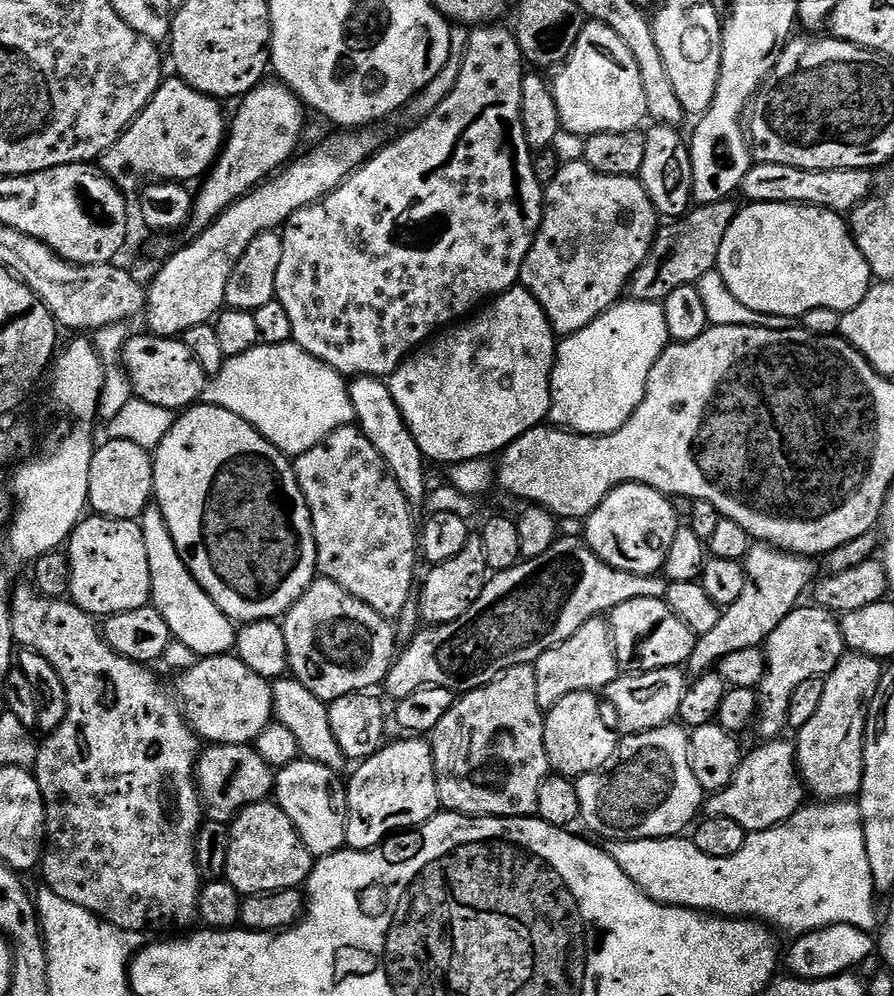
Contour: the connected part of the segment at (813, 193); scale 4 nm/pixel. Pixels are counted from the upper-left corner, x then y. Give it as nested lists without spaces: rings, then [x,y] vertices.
[[[753,163],[746,178],[742,178],[740,192],[745,196],[745,201],[754,204],[807,204],[813,208],[848,214],[873,195],[872,176],[873,173],[867,168],[802,170],[794,166]]]

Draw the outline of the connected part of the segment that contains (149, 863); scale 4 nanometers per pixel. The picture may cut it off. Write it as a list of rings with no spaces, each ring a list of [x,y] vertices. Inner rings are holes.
[[[17,587],[10,597],[10,603],[12,606],[12,639],[21,649],[42,654],[42,658],[46,658],[46,662],[50,662],[50,666],[54,666],[54,670],[58,674],[58,678],[62,678],[62,686],[66,690],[66,698],[68,699],[68,713],[62,722],[62,726],[58,726],[55,730],[53,730],[47,739],[45,739],[48,740],[45,744],[43,741],[43,743],[39,745],[36,753],[36,763],[34,765],[34,775],[36,777],[36,781],[38,782],[38,786],[42,790],[42,798],[44,799],[44,818],[46,821],[46,843],[42,857],[42,869],[44,868],[43,883],[47,886],[47,888],[55,892],[55,894],[58,894],[59,898],[64,898],[66,902],[72,902],[76,906],[82,906],[88,911],[95,912],[102,919],[108,920],[114,926],[121,927],[122,930],[148,934],[150,933],[149,931],[151,928],[153,928],[156,932],[162,931],[163,928],[180,928],[176,930],[187,929],[189,927],[187,924],[190,923],[192,919],[194,921],[197,919],[198,913],[196,911],[196,907],[198,906],[198,898],[200,897],[200,889],[202,887],[199,866],[196,864],[196,836],[199,834],[202,825],[202,805],[200,803],[200,789],[196,787],[195,777],[196,761],[198,759],[198,753],[202,748],[201,741],[198,739],[196,733],[193,732],[191,724],[184,719],[181,709],[177,707],[174,700],[174,705],[172,705],[172,700],[166,693],[164,693],[164,688],[160,685],[159,678],[152,673],[153,669],[147,664],[135,664],[130,658],[122,658],[122,654],[115,652],[115,650],[113,650],[110,645],[104,641],[104,634],[101,625],[98,623],[97,617],[91,616],[91,614],[86,610],[82,610],[76,604],[72,603],[71,599],[61,598],[59,600],[51,600],[50,598],[46,598],[42,595],[41,592],[37,592],[35,587],[27,587],[28,588]]]

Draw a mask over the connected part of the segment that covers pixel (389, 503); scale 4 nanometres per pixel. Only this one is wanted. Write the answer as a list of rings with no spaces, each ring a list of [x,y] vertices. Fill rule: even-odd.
[[[349,426],[334,430],[334,434],[318,442],[318,446],[295,457],[294,467],[306,506],[310,506],[317,573],[323,579],[338,582],[342,590],[366,602],[370,610],[378,610],[378,614],[387,620],[395,621],[402,614],[406,602],[413,597],[418,580],[418,520],[412,517],[414,505],[408,501],[406,494],[402,494],[402,486],[398,486],[390,466],[386,466],[386,458],[374,450],[370,438],[366,438],[359,427]]]

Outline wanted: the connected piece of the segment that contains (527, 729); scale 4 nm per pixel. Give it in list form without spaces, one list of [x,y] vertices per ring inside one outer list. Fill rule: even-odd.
[[[519,664],[510,670],[501,672],[496,679],[481,688],[475,688],[472,692],[463,693],[456,703],[438,722],[436,729],[430,733],[430,743],[432,746],[432,757],[434,758],[434,770],[436,771],[436,781],[438,782],[438,798],[441,809],[449,812],[460,812],[464,816],[536,816],[538,810],[538,790],[542,782],[550,775],[550,765],[546,746],[544,745],[544,717],[545,709],[538,706],[538,686],[536,685],[536,670],[531,664]]]

